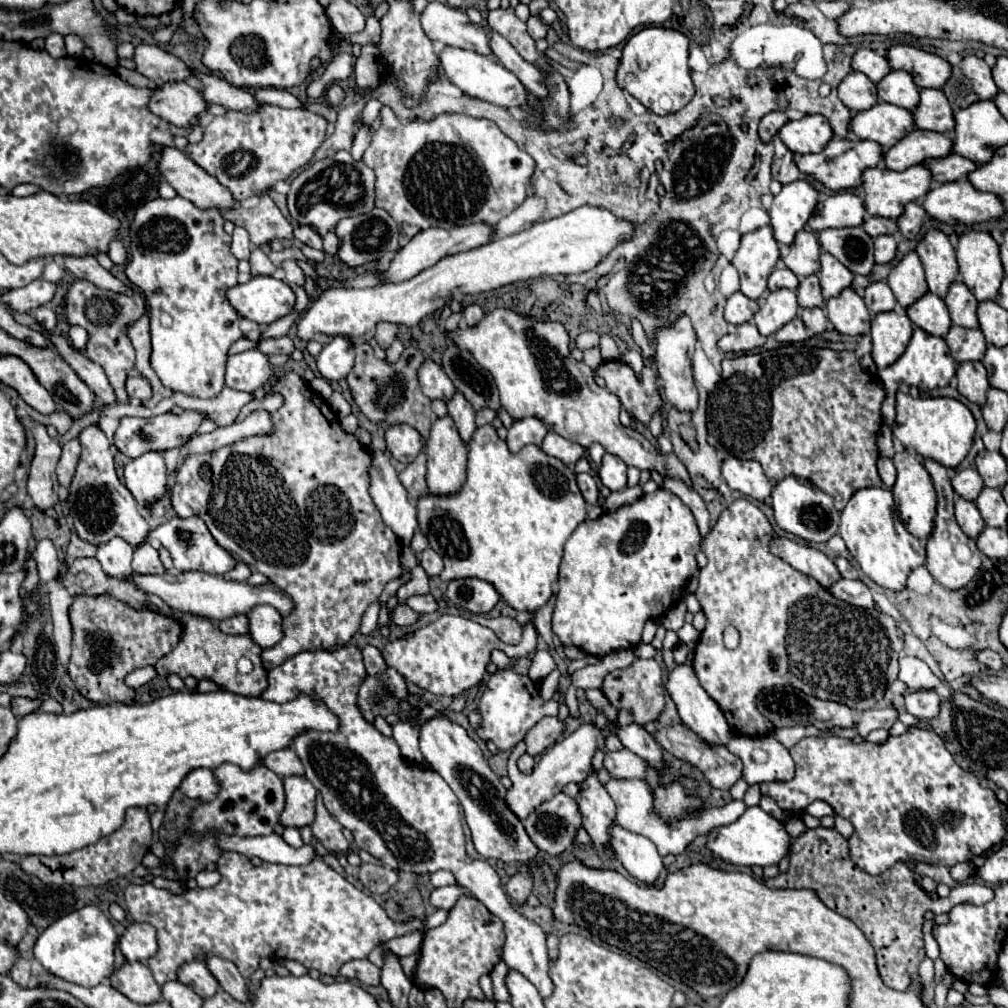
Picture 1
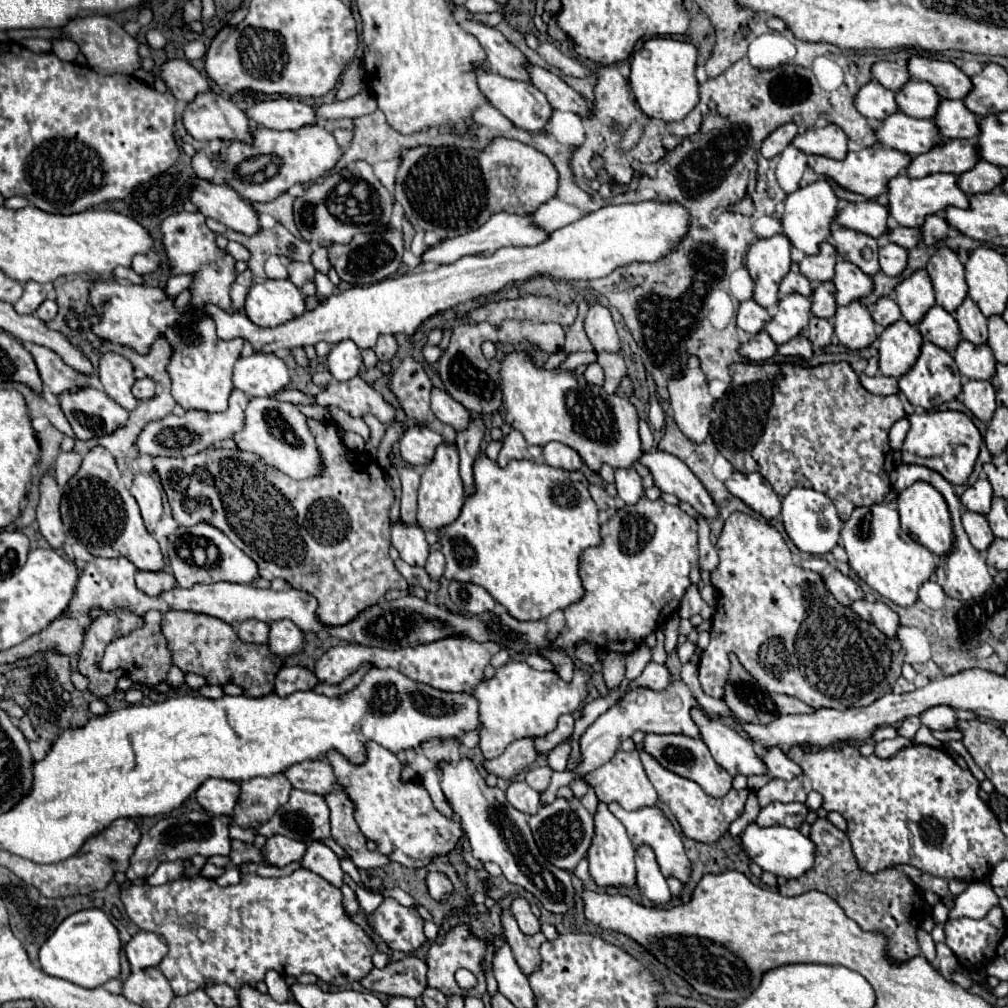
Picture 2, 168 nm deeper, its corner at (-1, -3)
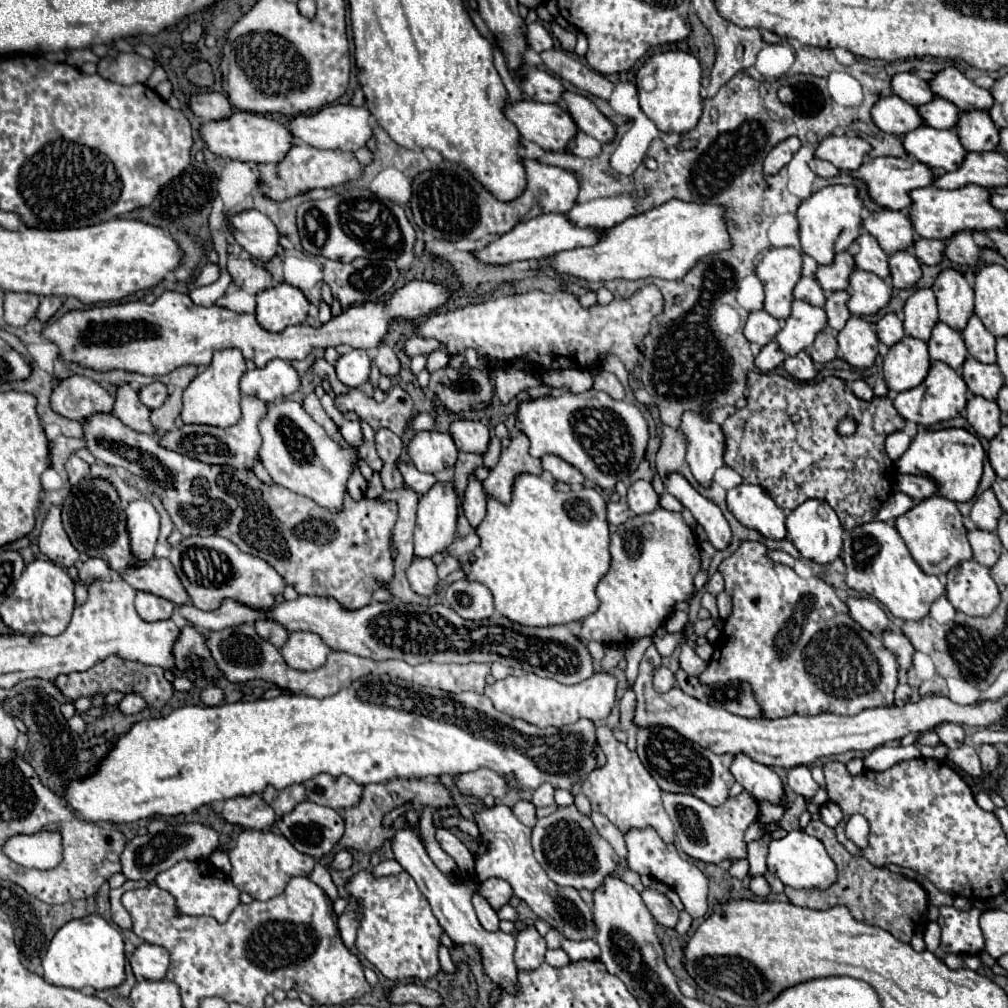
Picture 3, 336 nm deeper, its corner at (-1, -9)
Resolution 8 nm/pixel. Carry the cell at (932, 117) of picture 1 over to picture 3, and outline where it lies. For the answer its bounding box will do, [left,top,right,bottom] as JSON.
[956,111,998,151]

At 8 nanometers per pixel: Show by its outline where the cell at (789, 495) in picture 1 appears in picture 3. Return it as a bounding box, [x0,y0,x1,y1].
[786,499,844,565]

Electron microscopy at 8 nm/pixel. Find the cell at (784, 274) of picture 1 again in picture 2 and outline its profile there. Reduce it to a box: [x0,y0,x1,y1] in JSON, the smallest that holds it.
[780,271,812,297]

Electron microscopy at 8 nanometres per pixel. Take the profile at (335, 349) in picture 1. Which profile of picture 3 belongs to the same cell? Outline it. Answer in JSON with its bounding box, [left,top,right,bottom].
[336,349,372,389]

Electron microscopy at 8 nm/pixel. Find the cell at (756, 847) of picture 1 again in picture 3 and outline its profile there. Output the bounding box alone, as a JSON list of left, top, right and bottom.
[768,831,838,889]

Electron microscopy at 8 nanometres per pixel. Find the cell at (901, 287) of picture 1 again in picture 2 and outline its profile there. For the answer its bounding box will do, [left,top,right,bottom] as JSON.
[894,269,934,325]

